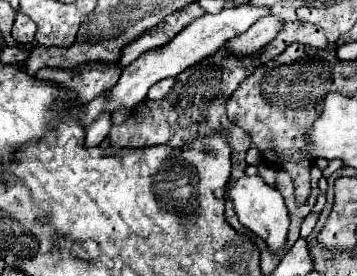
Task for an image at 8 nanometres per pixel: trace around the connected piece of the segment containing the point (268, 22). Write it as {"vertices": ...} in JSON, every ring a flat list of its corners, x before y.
{"vertices":[[263,16,247,32,229,40,225,44,225,50,229,52,229,56,235,56,235,58,251,56,251,54,259,52,263,46,267,46,277,36,279,28,281,28,281,22,277,18]]}

